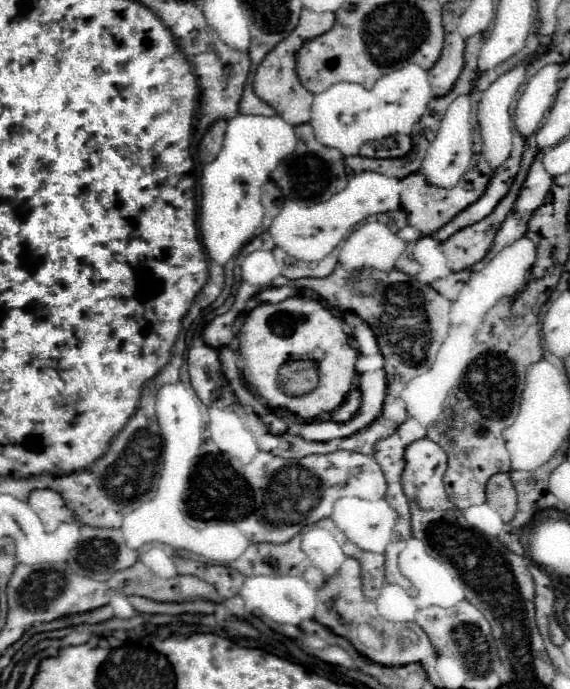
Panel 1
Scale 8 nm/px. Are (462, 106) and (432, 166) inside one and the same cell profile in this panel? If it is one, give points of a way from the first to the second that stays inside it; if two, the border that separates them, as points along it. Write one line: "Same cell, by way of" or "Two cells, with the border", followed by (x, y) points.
Same cell, by way of (450, 136)

